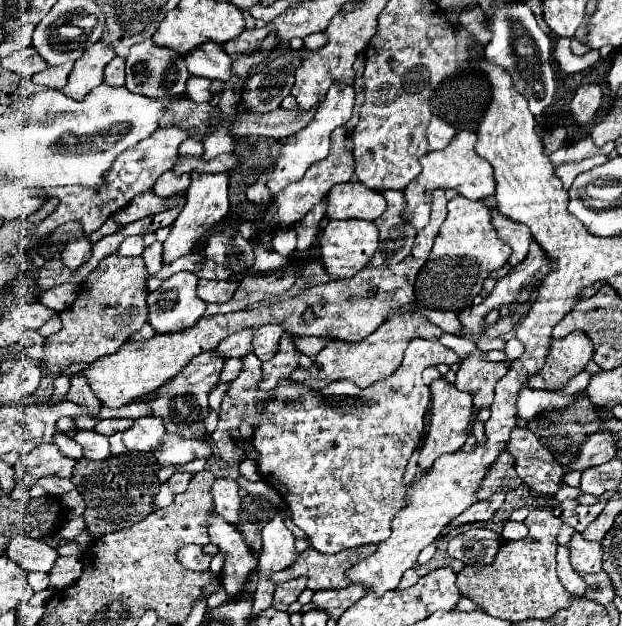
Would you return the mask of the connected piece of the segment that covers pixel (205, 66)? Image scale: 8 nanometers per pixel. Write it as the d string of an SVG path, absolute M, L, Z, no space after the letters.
M204 43L198 49L190 51L186 57L188 73L194 77L208 77L208 79L220 79L230 83L230 87L238 87L242 81L234 75L232 63L226 53L222 53L222 45L216 43Z

